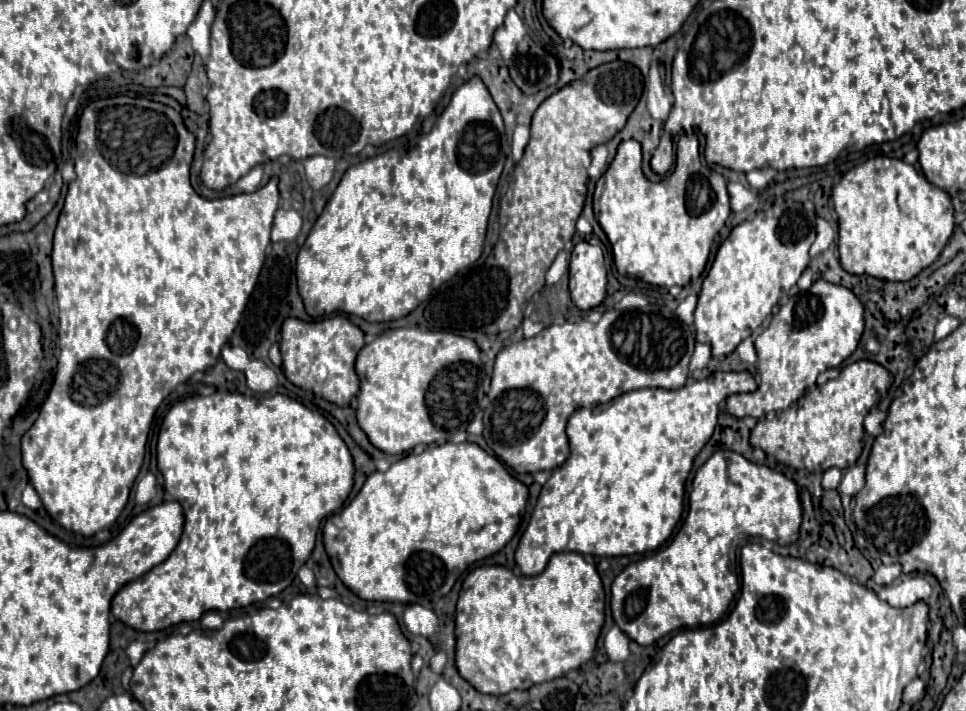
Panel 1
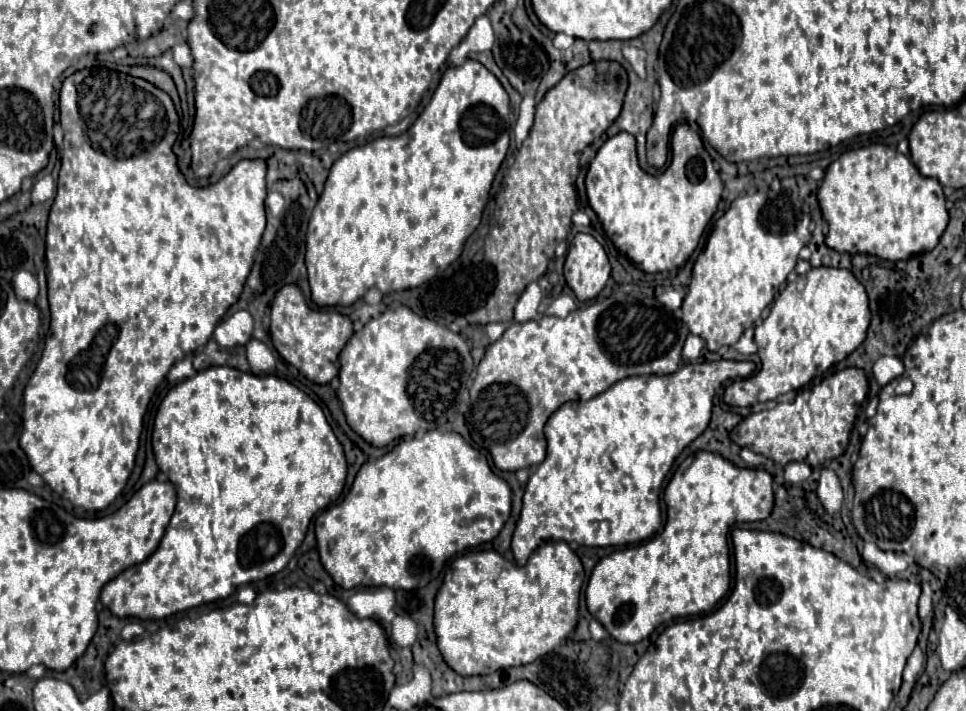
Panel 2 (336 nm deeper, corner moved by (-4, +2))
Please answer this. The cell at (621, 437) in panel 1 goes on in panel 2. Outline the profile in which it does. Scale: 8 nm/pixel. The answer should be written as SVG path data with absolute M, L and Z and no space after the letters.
M752 361L686 363L672 375L626 377L594 399L564 403L544 427L548 453L526 485L524 507L512 537L516 563L520 567L526 565L530 555L546 541L576 541L578 545L588 547L616 547L652 539L662 527L660 489L672 463L682 449L708 427L712 417L712 399L720 385L730 379L746 379L754 369L756 365Z

